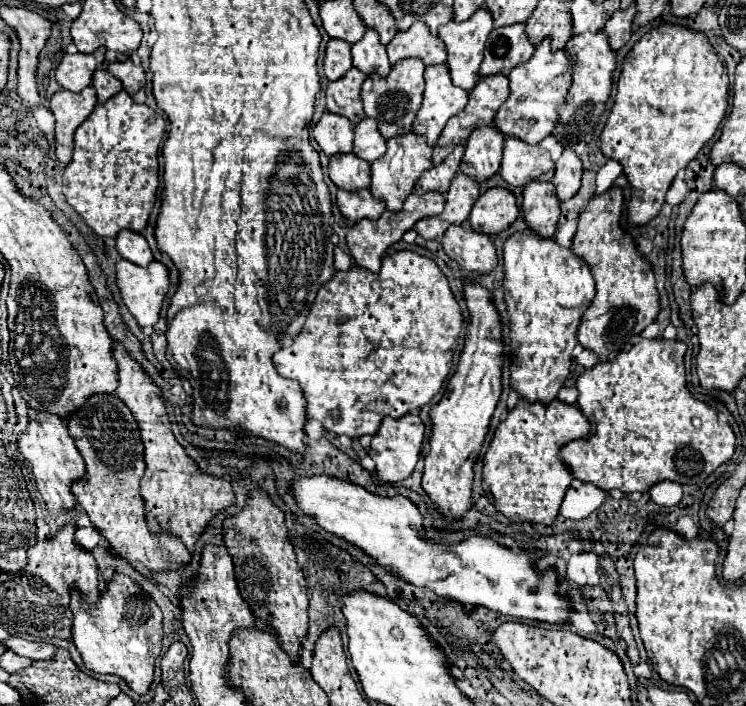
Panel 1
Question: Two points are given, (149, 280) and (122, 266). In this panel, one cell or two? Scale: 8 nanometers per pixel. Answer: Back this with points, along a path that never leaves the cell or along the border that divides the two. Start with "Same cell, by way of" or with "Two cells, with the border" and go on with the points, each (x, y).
Same cell, by way of (140, 275)

